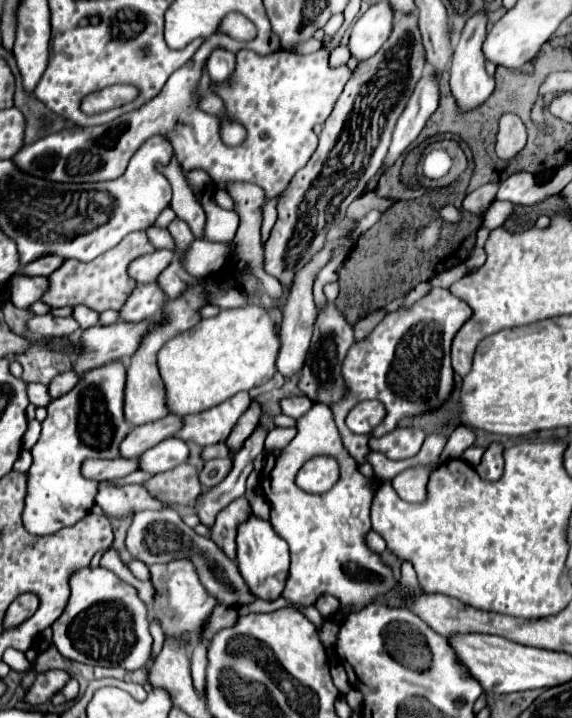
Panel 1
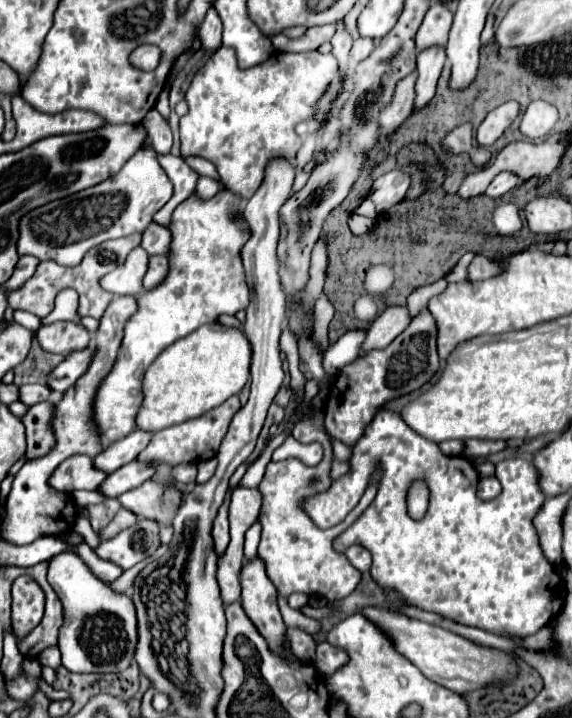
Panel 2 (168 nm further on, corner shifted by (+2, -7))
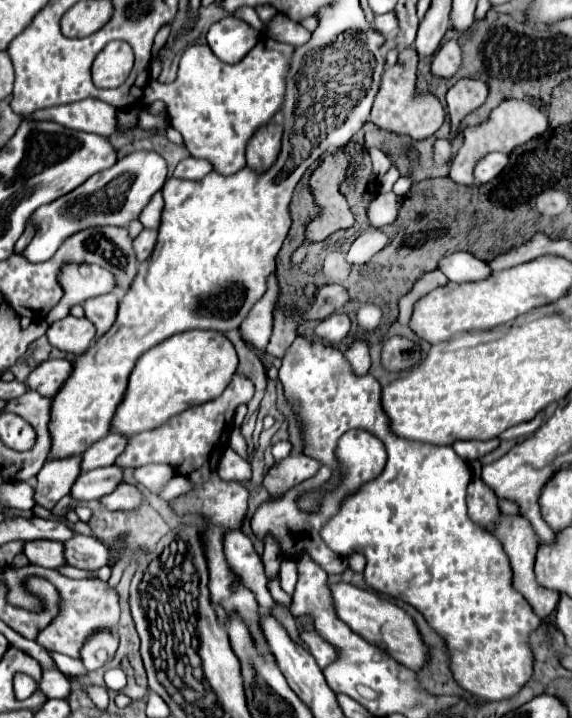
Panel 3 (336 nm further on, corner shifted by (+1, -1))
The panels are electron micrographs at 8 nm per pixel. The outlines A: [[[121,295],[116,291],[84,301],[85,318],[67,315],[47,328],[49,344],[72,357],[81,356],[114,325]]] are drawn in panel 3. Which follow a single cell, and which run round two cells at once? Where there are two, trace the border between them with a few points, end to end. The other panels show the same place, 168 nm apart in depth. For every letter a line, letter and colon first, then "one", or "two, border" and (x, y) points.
A: two, border (85, 318), (95, 328), (94, 341)

